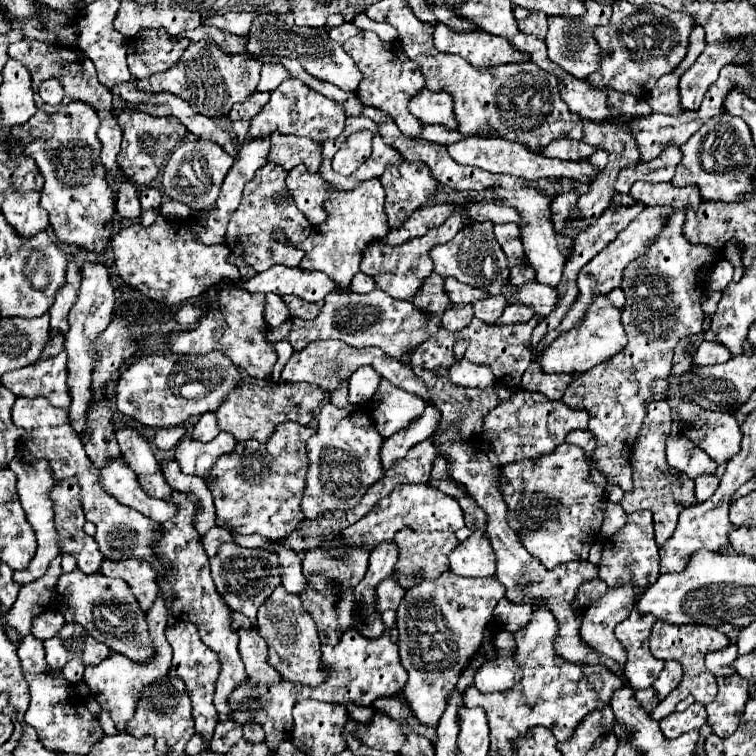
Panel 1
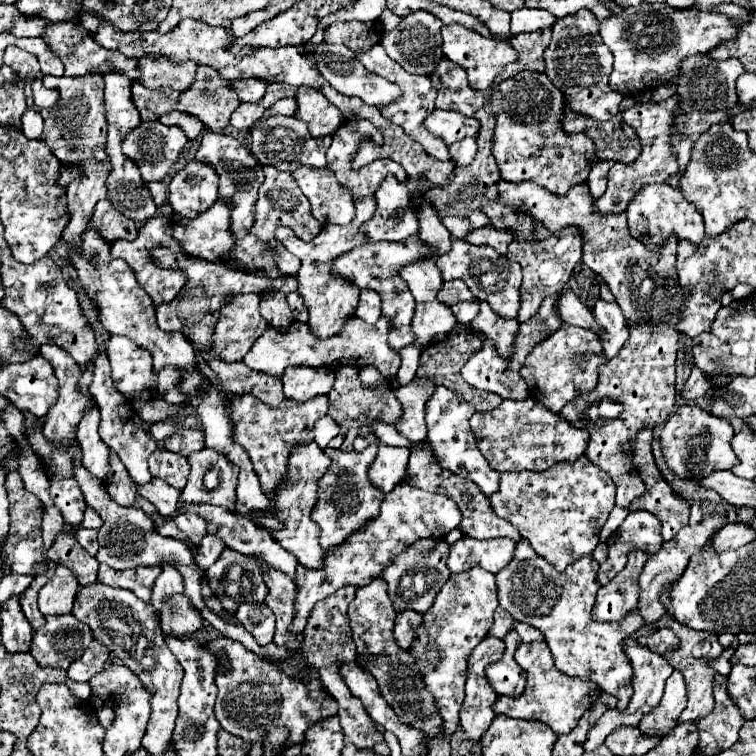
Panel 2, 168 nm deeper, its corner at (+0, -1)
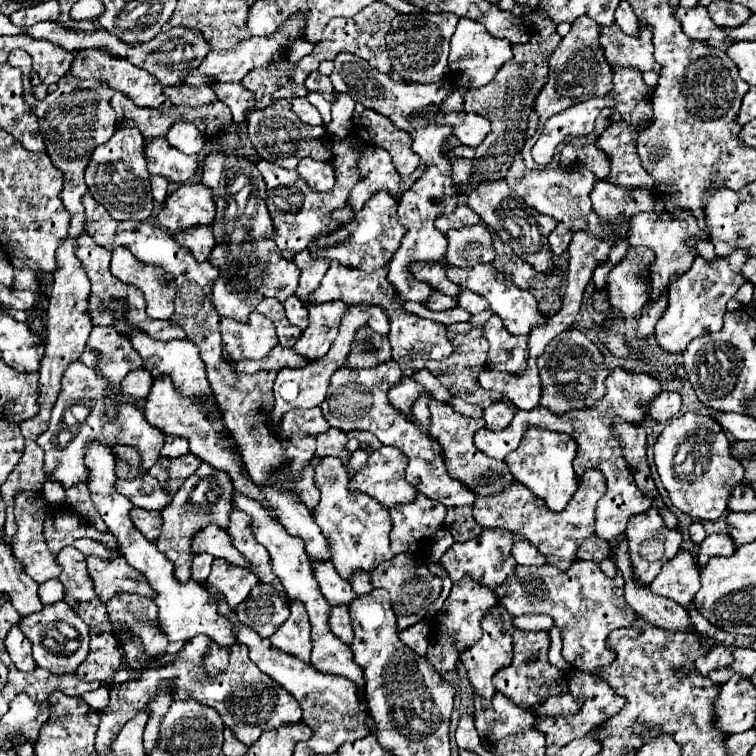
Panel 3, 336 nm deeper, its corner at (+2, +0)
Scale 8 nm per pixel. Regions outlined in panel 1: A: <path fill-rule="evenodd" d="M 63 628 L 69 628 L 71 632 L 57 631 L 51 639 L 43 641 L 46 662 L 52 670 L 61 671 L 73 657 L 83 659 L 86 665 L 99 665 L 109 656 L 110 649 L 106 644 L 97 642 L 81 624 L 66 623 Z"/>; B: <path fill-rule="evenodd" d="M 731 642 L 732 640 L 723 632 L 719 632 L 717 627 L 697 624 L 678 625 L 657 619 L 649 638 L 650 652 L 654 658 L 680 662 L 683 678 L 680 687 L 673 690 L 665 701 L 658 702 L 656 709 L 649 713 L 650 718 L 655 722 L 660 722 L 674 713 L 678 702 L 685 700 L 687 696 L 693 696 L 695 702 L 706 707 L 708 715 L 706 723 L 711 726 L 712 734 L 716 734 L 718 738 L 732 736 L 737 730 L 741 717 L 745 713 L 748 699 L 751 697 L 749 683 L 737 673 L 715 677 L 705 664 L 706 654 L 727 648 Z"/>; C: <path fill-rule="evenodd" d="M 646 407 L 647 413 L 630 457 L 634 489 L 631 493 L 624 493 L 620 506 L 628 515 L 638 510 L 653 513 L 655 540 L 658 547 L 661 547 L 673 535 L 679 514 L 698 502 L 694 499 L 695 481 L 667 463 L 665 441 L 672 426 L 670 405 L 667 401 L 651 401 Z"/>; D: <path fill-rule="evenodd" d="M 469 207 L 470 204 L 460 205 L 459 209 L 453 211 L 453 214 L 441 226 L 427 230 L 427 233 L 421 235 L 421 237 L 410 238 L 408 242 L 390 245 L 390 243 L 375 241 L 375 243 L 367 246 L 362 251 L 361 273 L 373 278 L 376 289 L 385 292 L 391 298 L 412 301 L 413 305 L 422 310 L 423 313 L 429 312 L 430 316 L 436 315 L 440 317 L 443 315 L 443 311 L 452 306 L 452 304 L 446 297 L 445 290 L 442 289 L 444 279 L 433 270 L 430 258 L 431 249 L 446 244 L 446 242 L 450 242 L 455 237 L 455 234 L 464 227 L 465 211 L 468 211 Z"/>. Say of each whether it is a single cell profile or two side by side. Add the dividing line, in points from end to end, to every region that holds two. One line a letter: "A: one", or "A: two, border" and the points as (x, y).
A: one
B: two, border (716, 677), (717, 692), (715, 700), (706, 707)
C: one
D: two, border (434, 271), (421, 283), (411, 298), (412, 300)

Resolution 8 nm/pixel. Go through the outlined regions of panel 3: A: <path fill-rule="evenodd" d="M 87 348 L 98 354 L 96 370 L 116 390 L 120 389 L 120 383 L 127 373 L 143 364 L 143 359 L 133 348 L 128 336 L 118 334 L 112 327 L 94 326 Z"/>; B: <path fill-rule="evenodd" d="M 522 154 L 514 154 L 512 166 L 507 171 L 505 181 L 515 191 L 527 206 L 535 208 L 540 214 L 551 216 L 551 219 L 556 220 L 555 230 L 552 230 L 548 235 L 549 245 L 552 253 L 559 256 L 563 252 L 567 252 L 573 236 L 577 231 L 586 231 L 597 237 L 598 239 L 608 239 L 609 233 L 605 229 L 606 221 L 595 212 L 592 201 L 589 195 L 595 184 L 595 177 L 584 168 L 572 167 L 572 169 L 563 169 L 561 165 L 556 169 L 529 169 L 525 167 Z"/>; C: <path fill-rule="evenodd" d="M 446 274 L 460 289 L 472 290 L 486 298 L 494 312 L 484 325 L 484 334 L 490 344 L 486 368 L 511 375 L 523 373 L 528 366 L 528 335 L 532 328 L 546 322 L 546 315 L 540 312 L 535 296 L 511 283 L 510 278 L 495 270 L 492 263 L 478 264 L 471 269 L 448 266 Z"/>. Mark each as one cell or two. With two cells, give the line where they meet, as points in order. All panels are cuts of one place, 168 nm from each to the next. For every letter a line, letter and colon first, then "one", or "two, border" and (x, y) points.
A: one
B: one
C: two, border (494, 315), (500, 319), (510, 333), (527, 336)

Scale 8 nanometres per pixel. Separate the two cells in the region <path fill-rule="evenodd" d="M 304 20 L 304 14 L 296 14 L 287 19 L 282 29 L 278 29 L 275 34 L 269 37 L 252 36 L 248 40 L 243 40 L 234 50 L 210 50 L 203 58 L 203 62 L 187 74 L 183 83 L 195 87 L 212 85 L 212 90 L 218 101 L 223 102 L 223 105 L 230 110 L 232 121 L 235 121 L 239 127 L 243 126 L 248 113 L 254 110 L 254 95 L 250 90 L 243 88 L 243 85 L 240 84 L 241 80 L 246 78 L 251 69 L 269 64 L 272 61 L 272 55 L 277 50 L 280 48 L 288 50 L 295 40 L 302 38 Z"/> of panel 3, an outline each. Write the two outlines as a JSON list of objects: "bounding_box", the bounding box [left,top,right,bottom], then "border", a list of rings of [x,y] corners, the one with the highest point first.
[{"bounding_box":[183,14,304,87],"border":[[[296,14],[287,19],[282,29],[278,29],[275,34],[269,37],[252,36],[248,40],[243,40],[234,50],[210,50],[207,56],[203,58],[203,62],[187,74],[183,83],[195,87],[214,85],[214,83],[241,83],[241,80],[246,78],[251,69],[269,64],[272,61],[272,55],[277,50],[280,48],[288,50],[295,40],[302,38],[304,20],[304,14]]]},{"bounding_box":[212,83,254,126],"border":[[[214,83],[212,90],[232,114],[232,121],[243,126],[248,113],[254,110],[254,95],[240,83]]]}]

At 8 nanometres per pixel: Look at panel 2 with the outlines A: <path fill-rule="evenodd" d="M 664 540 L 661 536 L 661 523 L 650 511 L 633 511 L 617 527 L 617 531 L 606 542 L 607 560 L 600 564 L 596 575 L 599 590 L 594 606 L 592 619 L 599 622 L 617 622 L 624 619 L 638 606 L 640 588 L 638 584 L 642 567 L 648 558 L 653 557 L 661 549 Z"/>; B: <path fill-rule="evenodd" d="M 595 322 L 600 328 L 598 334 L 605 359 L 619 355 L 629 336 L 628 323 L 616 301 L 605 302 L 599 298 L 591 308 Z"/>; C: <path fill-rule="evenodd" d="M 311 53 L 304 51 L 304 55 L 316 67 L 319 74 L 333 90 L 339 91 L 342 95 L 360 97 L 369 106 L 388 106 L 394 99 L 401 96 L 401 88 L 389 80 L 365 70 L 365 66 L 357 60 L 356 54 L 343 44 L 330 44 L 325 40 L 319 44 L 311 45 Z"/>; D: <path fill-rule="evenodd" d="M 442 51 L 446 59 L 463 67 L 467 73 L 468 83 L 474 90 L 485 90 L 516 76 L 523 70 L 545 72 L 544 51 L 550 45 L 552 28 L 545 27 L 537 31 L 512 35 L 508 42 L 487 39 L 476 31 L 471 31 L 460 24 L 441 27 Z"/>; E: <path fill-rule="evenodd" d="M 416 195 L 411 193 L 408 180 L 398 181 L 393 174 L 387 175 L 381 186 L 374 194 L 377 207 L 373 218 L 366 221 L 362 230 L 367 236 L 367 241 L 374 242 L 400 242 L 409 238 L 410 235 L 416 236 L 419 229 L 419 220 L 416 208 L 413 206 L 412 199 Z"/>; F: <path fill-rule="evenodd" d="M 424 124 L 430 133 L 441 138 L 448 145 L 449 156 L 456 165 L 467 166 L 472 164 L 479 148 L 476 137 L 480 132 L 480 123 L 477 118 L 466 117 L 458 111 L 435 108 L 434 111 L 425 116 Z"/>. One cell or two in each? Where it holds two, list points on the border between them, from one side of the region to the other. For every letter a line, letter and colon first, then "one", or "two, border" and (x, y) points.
A: two, border (647, 558), (641, 550), (633, 549), (627, 555), (621, 570), (609, 582), (600, 586)
B: one
C: one
D: two, border (508, 42), (517, 54), (516, 60), (494, 79), (491, 83), (492, 85)
E: one
F: two, border (475, 138), (473, 136), (461, 138), (448, 146)

